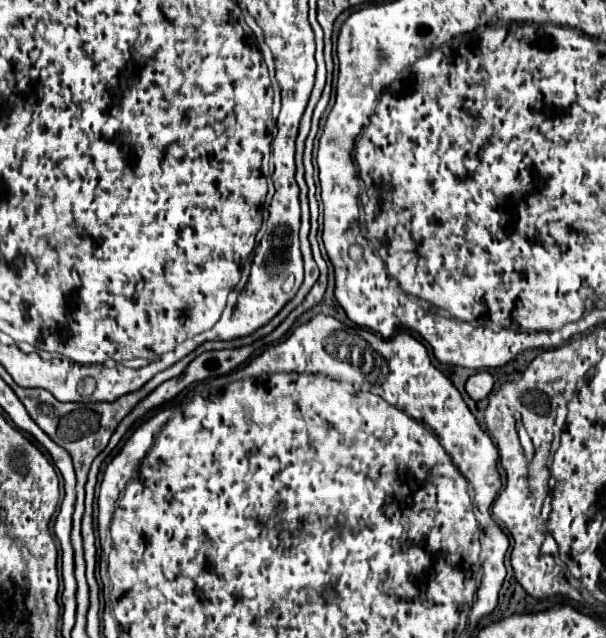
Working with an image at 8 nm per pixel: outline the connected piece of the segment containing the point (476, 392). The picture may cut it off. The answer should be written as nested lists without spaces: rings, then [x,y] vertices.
[[[478,371],[472,377],[468,377],[468,381],[466,381],[466,393],[474,401],[480,401],[480,399],[488,397],[488,393],[492,391],[492,385],[494,385],[492,375],[488,371]]]

